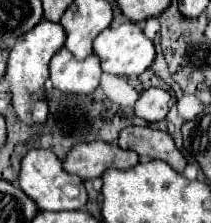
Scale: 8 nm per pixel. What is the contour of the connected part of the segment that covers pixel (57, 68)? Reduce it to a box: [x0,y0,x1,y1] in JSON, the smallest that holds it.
[51,48,101,94]

